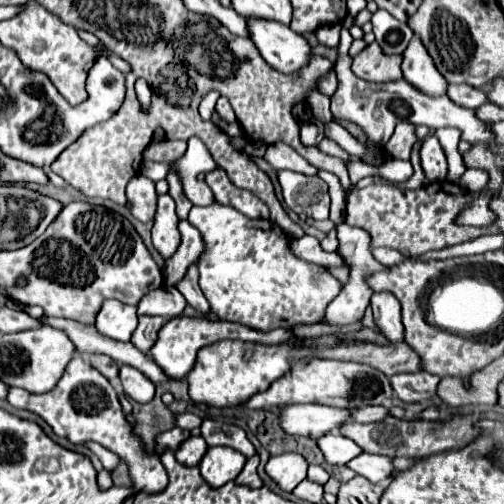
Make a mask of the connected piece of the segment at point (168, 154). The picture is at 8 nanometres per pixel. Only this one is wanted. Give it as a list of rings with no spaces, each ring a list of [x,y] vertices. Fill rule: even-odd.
[[[151,141],[151,145],[145,149],[143,159],[145,161],[173,161],[179,159],[185,151],[183,141]]]

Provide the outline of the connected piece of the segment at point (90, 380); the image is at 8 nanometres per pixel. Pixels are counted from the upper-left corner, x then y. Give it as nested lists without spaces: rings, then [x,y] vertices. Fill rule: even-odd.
[[[79,353],[67,365],[65,375],[59,379],[55,389],[41,393],[41,395],[33,395],[33,393],[27,393],[27,391],[15,387],[15,389],[9,389],[7,401],[17,409],[27,409],[27,411],[37,413],[41,419],[45,419],[51,425],[51,429],[57,437],[65,437],[71,443],[95,441],[95,443],[103,445],[105,449],[117,453],[129,465],[129,473],[131,473],[131,479],[133,479],[135,493],[137,491],[159,493],[167,487],[167,483],[169,483],[167,471],[163,469],[163,465],[161,465],[161,461],[155,453],[147,455],[143,451],[141,441],[133,435],[133,429],[125,421],[125,415],[121,411],[121,403],[117,399],[115,389]]]

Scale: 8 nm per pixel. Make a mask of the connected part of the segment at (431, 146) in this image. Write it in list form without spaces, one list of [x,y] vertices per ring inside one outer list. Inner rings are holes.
[[[429,135],[421,141],[419,157],[421,169],[429,181],[443,181],[447,177],[447,157],[435,135]]]

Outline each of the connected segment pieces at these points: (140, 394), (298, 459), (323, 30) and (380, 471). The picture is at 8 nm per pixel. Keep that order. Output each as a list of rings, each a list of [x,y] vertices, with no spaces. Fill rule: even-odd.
[[[121,365],[121,383],[125,389],[125,395],[129,395],[131,399],[135,399],[137,403],[149,403],[155,395],[155,385],[149,377],[145,377],[143,373],[139,373],[135,367],[131,365]]]
[[[285,453],[271,457],[265,471],[283,491],[293,491],[307,477],[307,467],[307,459],[299,453]]]
[[[339,23],[323,25],[317,29],[317,41],[325,47],[339,47],[339,31],[341,31]]]
[[[359,453],[359,457],[353,457],[347,463],[349,469],[353,469],[357,475],[363,475],[371,483],[377,483],[381,479],[391,479],[393,477],[393,463],[389,457],[383,455],[373,455],[373,453]]]

